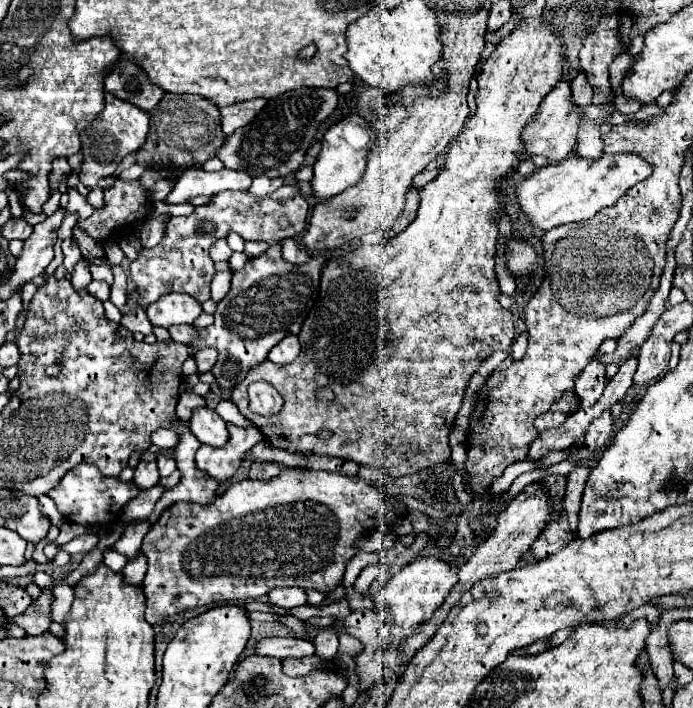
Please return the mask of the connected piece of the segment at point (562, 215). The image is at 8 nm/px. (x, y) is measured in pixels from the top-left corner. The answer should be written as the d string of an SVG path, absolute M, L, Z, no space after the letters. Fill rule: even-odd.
M605 153L599 161L587 161L585 157L571 155L565 161L537 169L523 183L519 183L517 199L531 225L547 231L573 221L591 219L599 209L615 205L629 187L643 181L651 175L651 171L651 165L647 165L647 161L643 161L637 153Z

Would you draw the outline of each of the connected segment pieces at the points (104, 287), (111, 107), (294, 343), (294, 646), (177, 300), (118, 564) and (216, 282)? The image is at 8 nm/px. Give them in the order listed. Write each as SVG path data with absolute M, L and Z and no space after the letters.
M91 281L91 283L87 285L87 291L89 291L93 297L97 297L99 301L105 301L105 299L109 297L109 285L107 285L105 281Z
M105 93L105 109L93 119L93 123L81 133L81 149L83 149L83 165L81 165L81 183L89 189L97 187L101 177L113 175L117 171L119 161L139 149L145 143L149 131L149 113L123 101L117 99L111 93Z
M287 335L283 341L279 341L271 351L269 351L269 361L279 363L279 365L287 365L293 359L297 359L297 355L301 353L301 345L297 335Z
M265 637L257 643L257 655L267 655L267 657L307 657L315 655L315 645L305 639L295 639L295 637Z
M169 293L147 307L147 319L155 327L171 327L181 323L191 325L199 315L201 305L185 293Z
M111 551L111 553L105 553L107 555L107 559L105 559L105 565L111 569L111 571L115 571L115 573L121 573L121 569L125 567L125 563L127 563L127 557L125 555L121 555L121 553L117 553L117 551Z
M217 271L213 281L211 282L211 299L218 303L227 295L231 287L232 272Z

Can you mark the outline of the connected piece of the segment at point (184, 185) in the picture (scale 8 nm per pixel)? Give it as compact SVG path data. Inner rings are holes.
M221 169L215 173L209 171L185 171L179 175L175 189L165 197L167 205L189 203L199 195L215 195L219 191L247 191L251 187L251 177L245 171Z

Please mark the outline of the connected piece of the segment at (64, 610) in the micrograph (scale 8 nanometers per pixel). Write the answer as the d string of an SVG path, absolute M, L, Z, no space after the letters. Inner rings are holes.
M59 579L53 589L53 595L55 595L55 601L51 605L51 617L53 617L53 621L63 623L71 609L71 603L73 603L73 589Z

